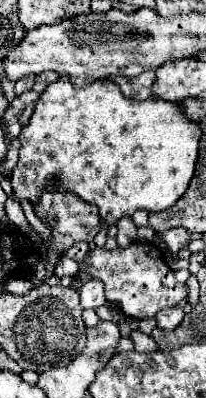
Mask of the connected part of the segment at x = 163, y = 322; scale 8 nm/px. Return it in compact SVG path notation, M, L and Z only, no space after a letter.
M167 307L167 309L161 309L155 319L157 319L157 327L159 329L165 329L165 331L173 331L181 321L183 321L183 309L181 307Z

